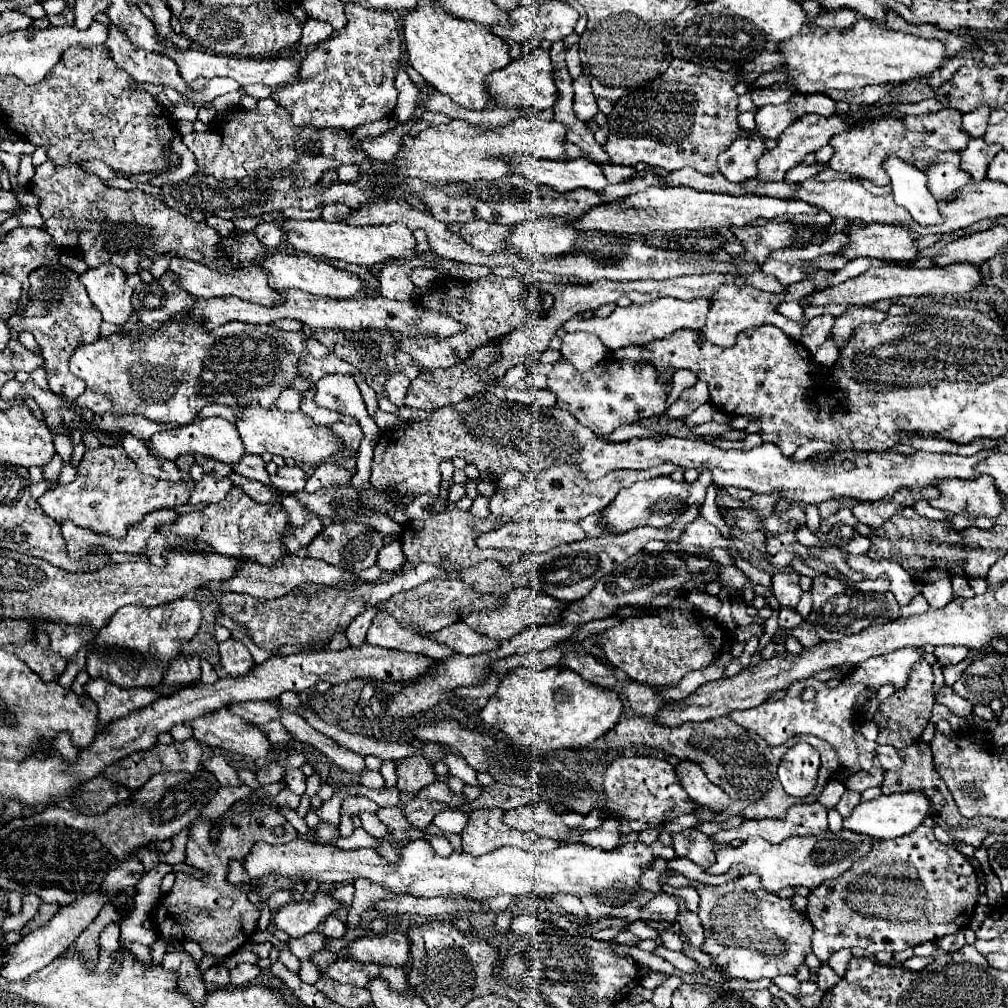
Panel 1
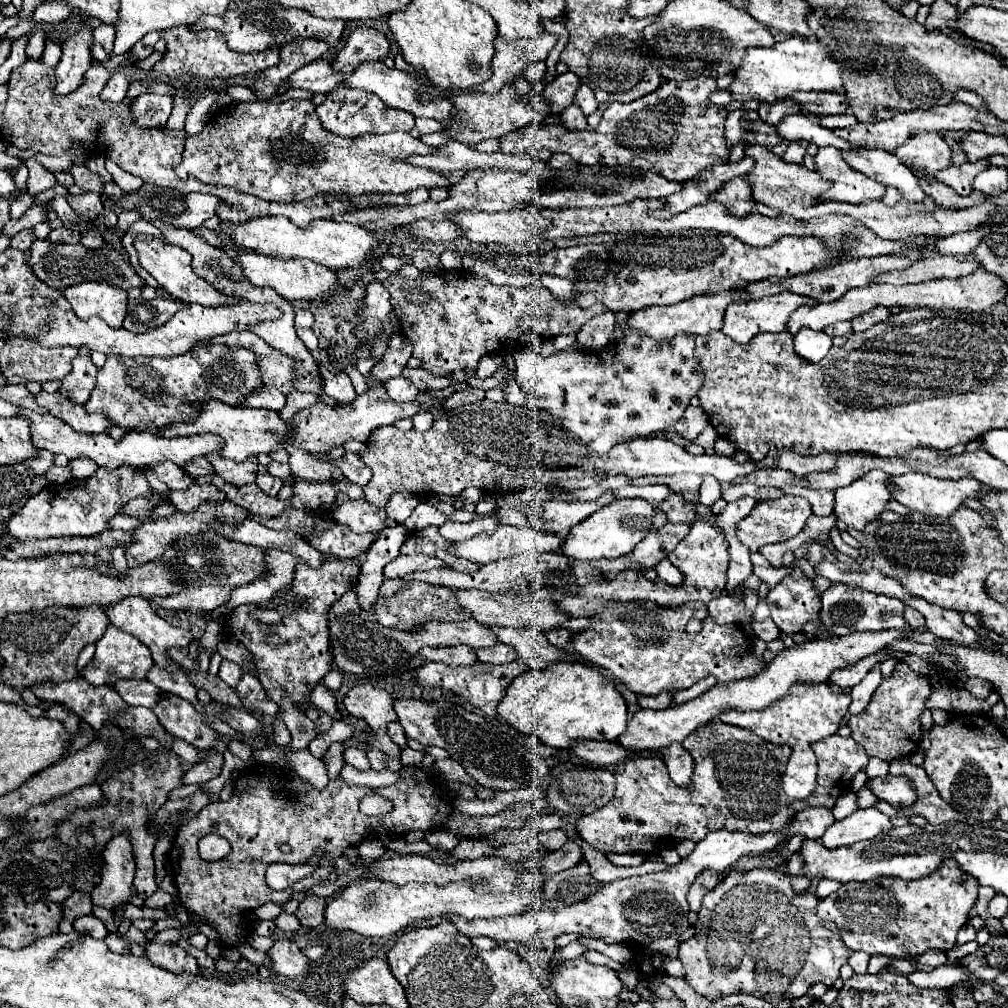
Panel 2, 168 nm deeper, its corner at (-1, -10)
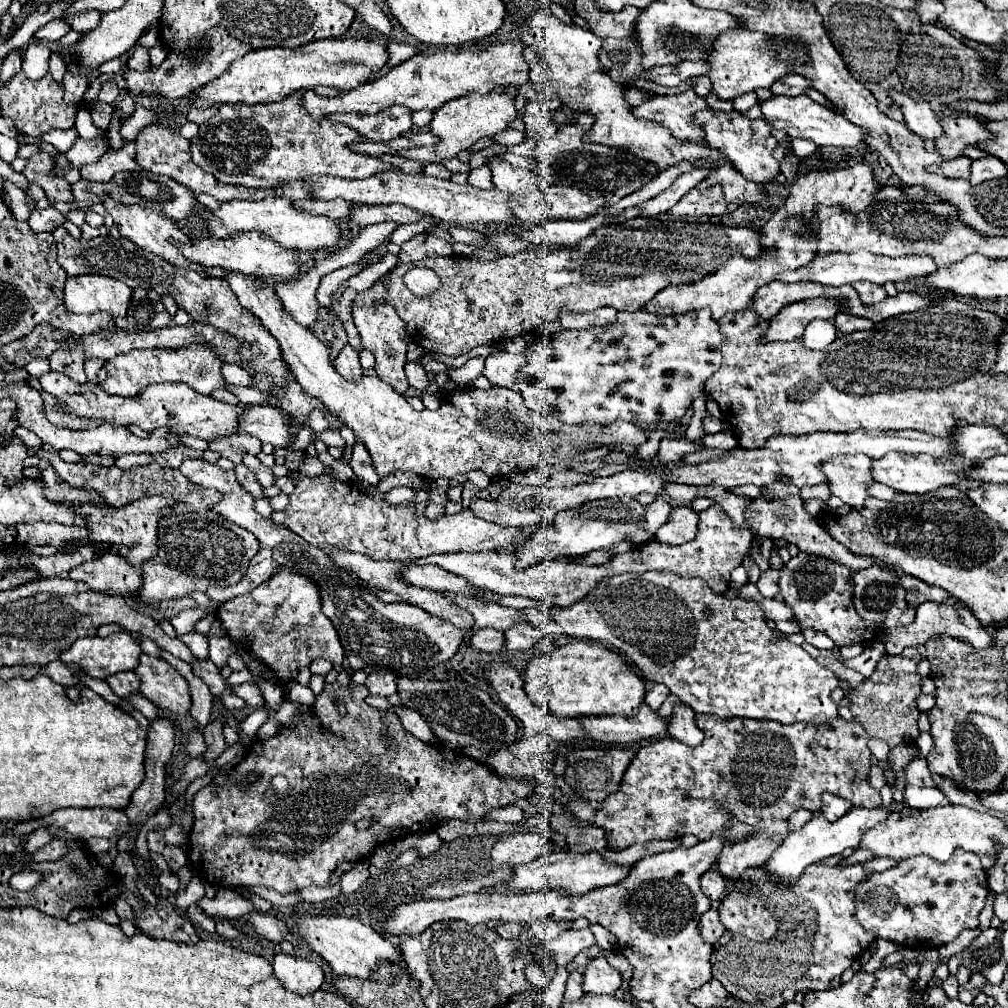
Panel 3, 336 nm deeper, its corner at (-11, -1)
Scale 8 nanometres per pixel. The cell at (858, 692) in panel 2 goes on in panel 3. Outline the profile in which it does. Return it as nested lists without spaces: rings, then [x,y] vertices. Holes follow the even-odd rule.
[[[927,601],[923,605],[917,607],[917,617],[911,625],[907,625],[905,629],[887,629],[887,655],[895,657],[899,655],[905,647],[919,647],[925,645],[933,635],[949,635],[955,637],[959,641],[969,643],[975,651],[981,649],[991,649],[993,647],[993,635],[985,631],[985,627],[977,621],[977,617],[973,617],[973,613],[969,613],[969,609],[953,609],[953,605],[937,605],[933,601]]]

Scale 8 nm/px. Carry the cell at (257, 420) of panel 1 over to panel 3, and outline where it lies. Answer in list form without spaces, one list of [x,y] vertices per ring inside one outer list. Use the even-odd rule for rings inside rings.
[[[49,371],[39,377],[42,389],[53,393],[57,397],[57,406],[63,407],[67,413],[87,419],[101,419],[111,425],[137,425],[143,431],[151,433],[159,427],[167,427],[179,435],[191,435],[205,441],[213,441],[219,437],[229,437],[239,433],[239,417],[245,413],[241,405],[229,405],[215,401],[211,395],[197,393],[185,383],[163,383],[163,385],[149,385],[137,397],[119,397],[107,395],[99,385],[93,383],[75,383],[69,381],[63,373]]]

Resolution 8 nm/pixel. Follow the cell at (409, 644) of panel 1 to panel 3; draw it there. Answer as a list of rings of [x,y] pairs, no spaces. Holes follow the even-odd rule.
[[[479,629],[469,639],[469,645],[481,653],[497,653],[503,647],[503,643],[505,643],[503,633],[495,629]]]

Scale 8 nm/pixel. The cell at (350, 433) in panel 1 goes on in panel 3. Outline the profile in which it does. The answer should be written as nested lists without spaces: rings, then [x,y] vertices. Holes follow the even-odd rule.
[[[357,443],[357,445],[353,447],[351,467],[353,467],[355,475],[357,475],[361,481],[365,481],[365,483],[369,483],[369,485],[373,485],[373,487],[379,485],[379,477],[377,477],[375,469],[373,469],[371,455],[361,447],[361,443]]]

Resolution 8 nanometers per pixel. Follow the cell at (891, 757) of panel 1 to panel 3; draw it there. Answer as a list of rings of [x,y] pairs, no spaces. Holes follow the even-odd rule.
[[[869,739],[869,749],[879,761],[885,761],[887,755],[889,755],[889,747],[883,741],[877,741],[877,739]]]

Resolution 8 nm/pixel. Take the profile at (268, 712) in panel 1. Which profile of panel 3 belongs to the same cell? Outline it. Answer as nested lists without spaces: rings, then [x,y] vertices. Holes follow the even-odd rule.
[[[133,671],[115,673],[107,679],[107,683],[119,697],[131,697],[135,693],[141,693],[141,679]]]

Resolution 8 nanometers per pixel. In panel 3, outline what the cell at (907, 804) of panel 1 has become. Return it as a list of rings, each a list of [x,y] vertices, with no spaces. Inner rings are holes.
[[[883,787],[881,789],[881,805],[875,809],[861,809],[861,807],[853,807],[849,813],[845,813],[841,819],[837,821],[825,821],[821,815],[813,817],[801,831],[793,831],[789,833],[789,837],[783,841],[781,849],[777,849],[777,853],[773,853],[773,857],[763,865],[769,873],[781,877],[781,879],[797,879],[803,869],[819,859],[831,857],[831,855],[839,855],[843,853],[847,847],[857,849],[857,841],[861,841],[861,835],[869,829],[873,829],[877,823],[887,821],[887,817],[891,815],[891,803],[893,803],[893,795],[891,789]]]

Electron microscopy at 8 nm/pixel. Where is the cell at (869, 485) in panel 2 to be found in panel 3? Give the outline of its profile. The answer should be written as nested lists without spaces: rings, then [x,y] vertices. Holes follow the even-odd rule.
[[[835,457],[823,465],[823,473],[829,477],[829,489],[835,497],[853,509],[863,509],[865,499],[869,499],[869,487],[873,483],[869,457]]]

